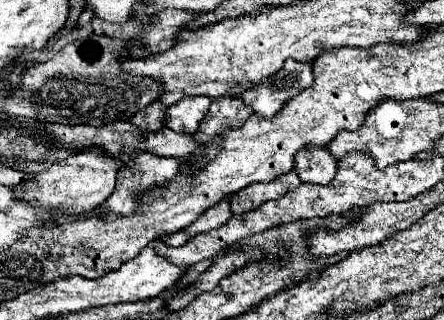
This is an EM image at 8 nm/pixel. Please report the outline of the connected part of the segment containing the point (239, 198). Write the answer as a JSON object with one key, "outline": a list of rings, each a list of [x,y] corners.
{"outline":[[[290,171],[290,173],[280,175],[278,179],[274,179],[270,183],[256,183],[256,185],[244,187],[242,191],[232,195],[232,213],[254,211],[262,203],[272,201],[272,199],[280,199],[288,191],[294,191],[300,183],[302,181],[298,179],[296,171]]]}

